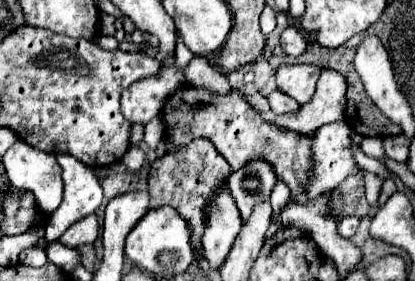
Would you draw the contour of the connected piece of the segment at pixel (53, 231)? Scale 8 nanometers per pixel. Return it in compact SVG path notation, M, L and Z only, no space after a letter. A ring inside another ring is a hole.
M57 154L57 164L61 166L61 178L63 178L63 184L65 184L65 196L63 196L63 202L61 206L49 216L49 222L45 226L45 240L47 242L57 242L61 238L61 234L77 220L93 214L99 204L101 204L101 198L103 198L103 190L101 190L101 184L99 184L99 178L95 176L95 170L85 166L81 160L69 156L69 154Z

